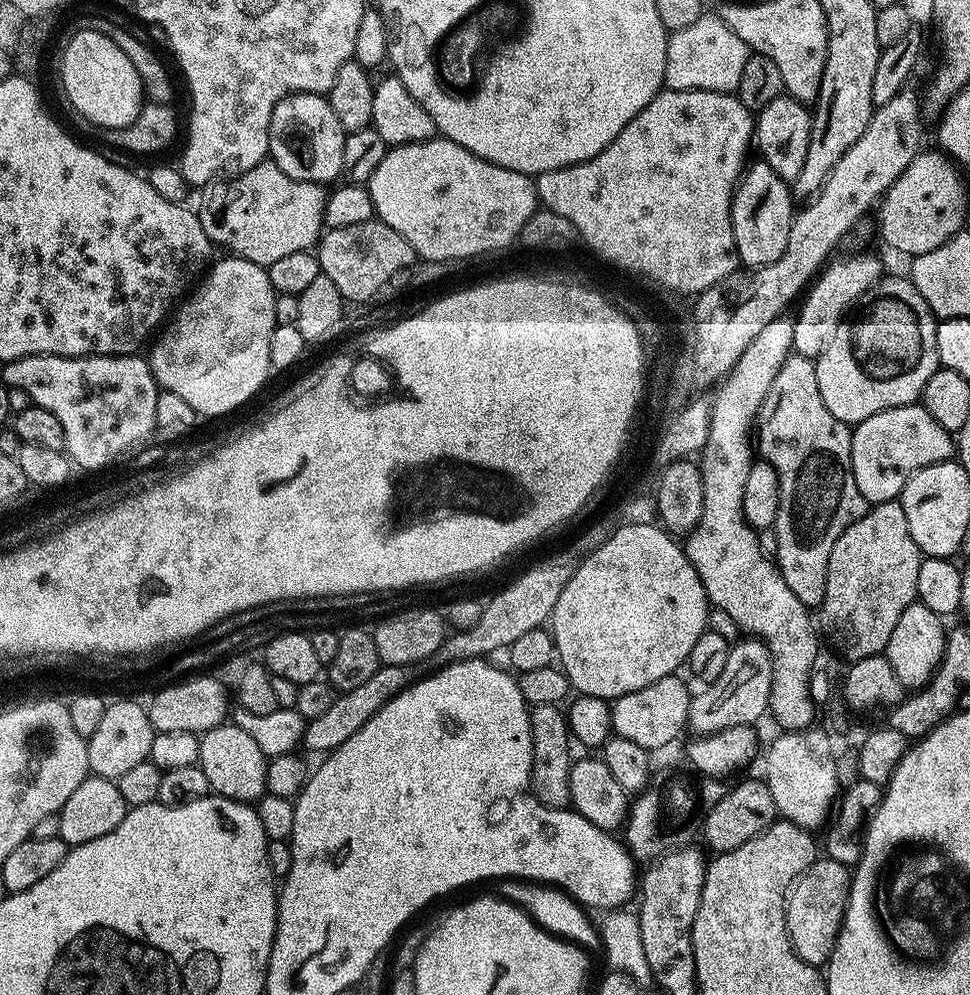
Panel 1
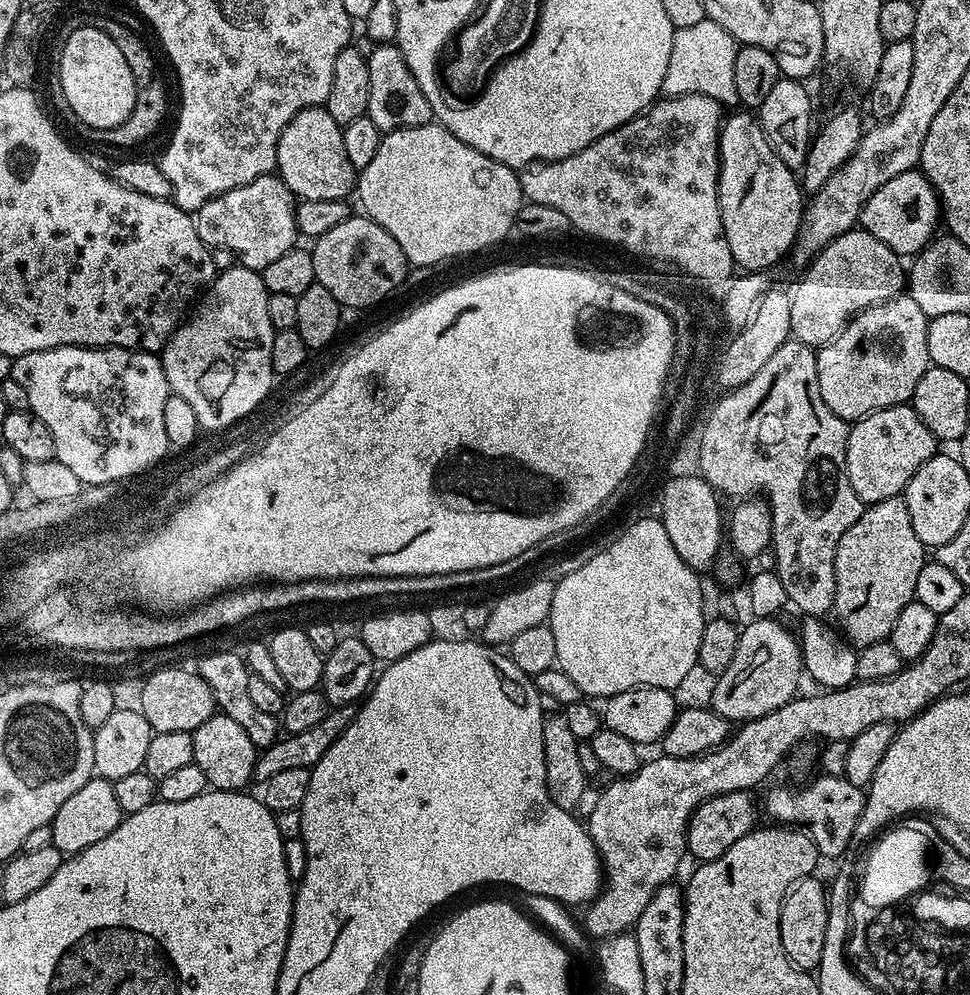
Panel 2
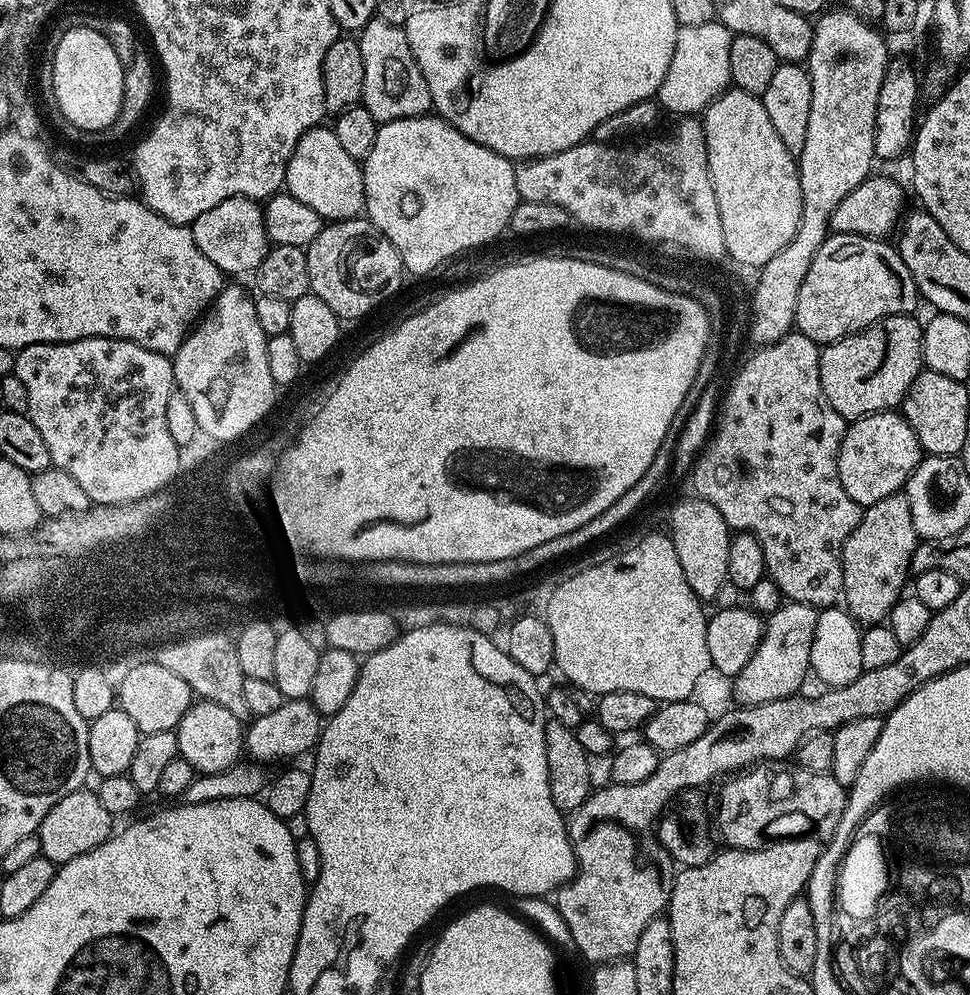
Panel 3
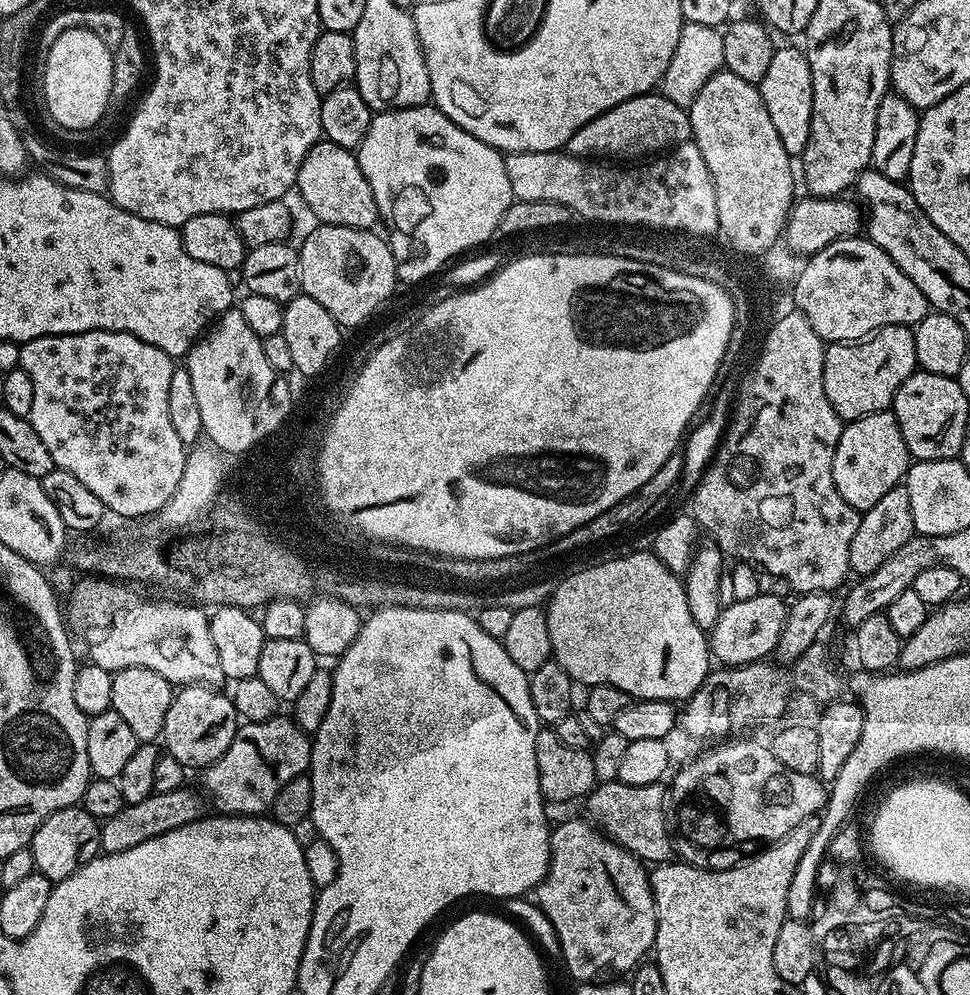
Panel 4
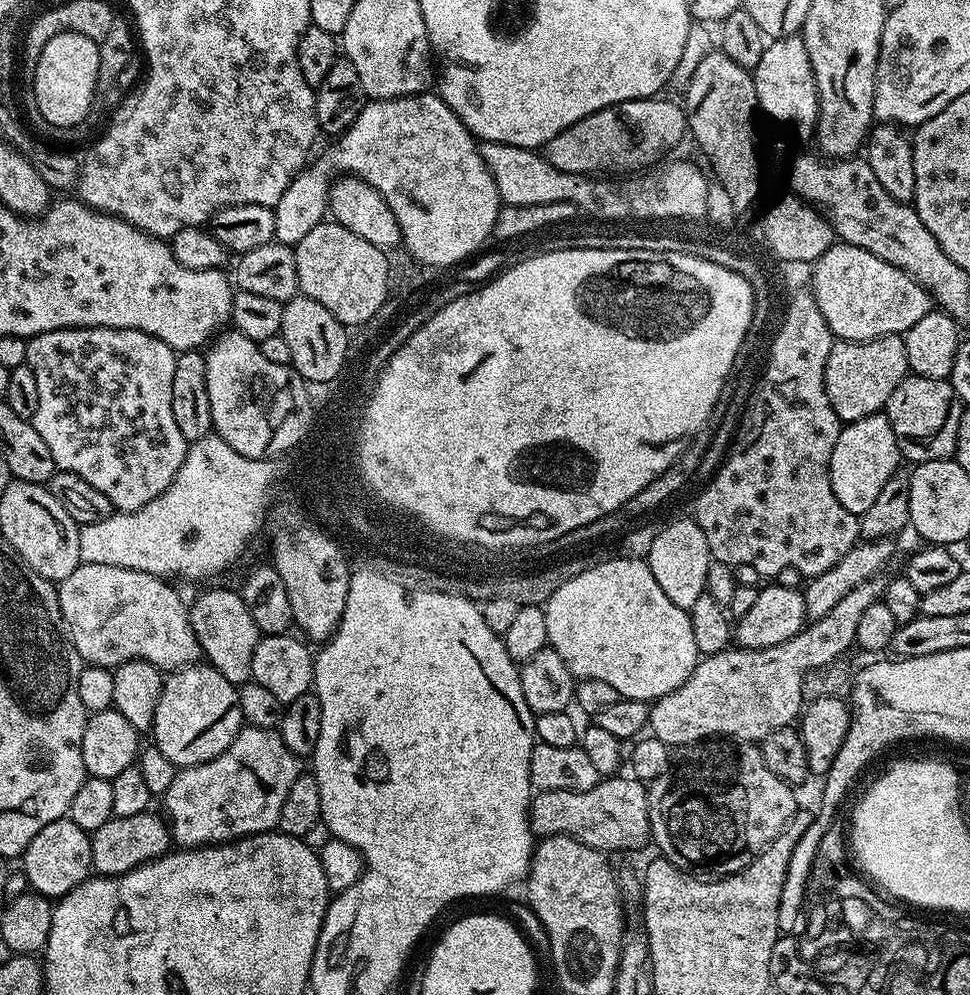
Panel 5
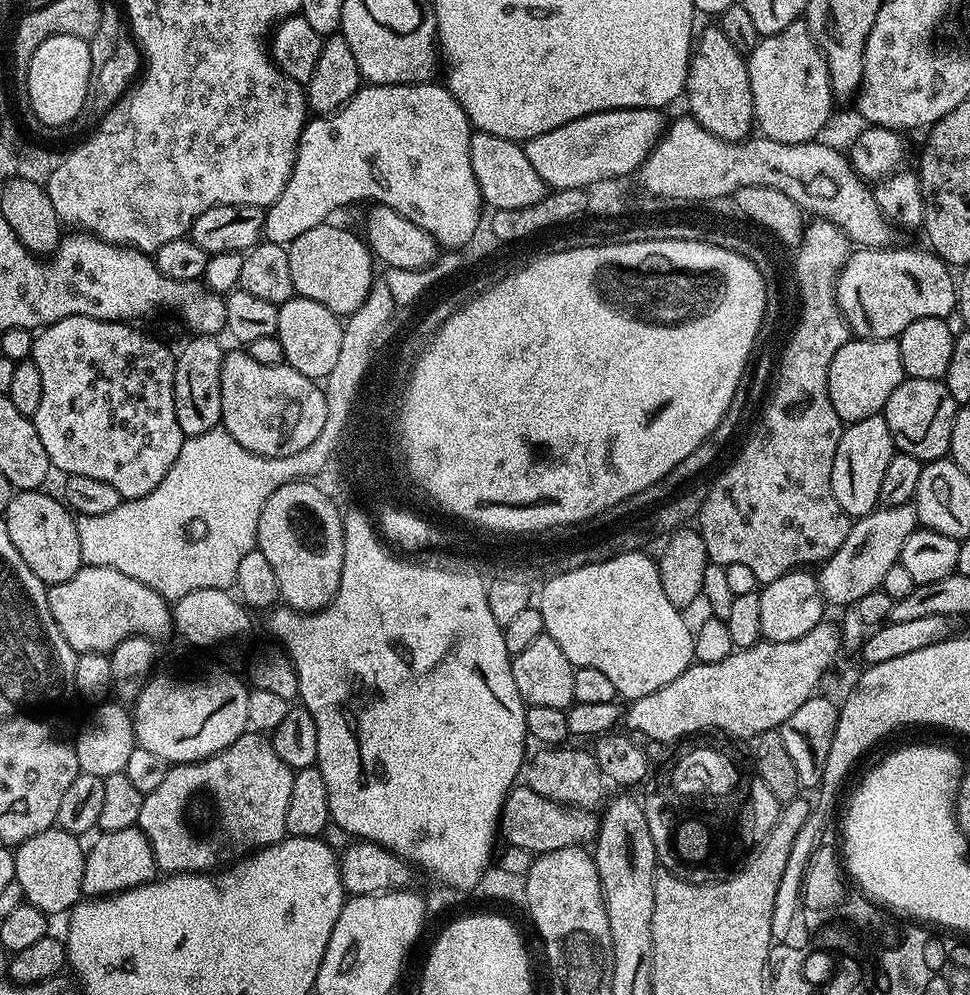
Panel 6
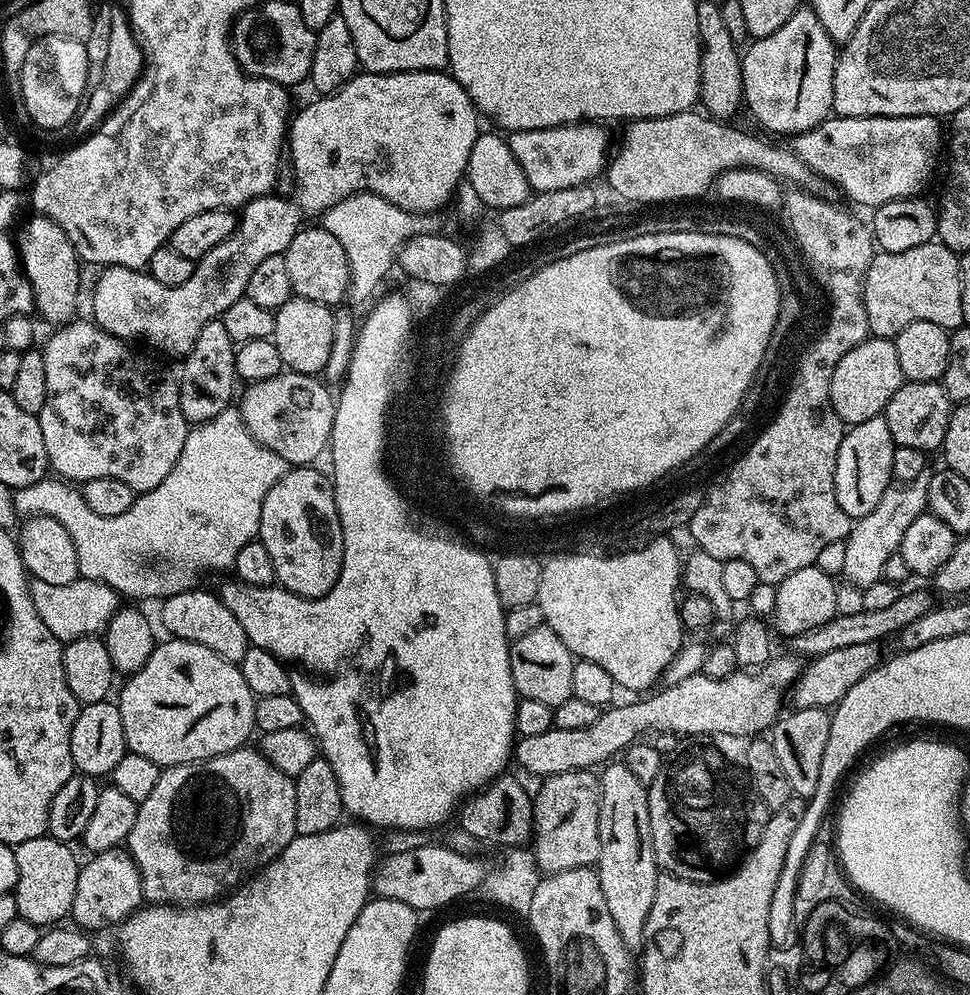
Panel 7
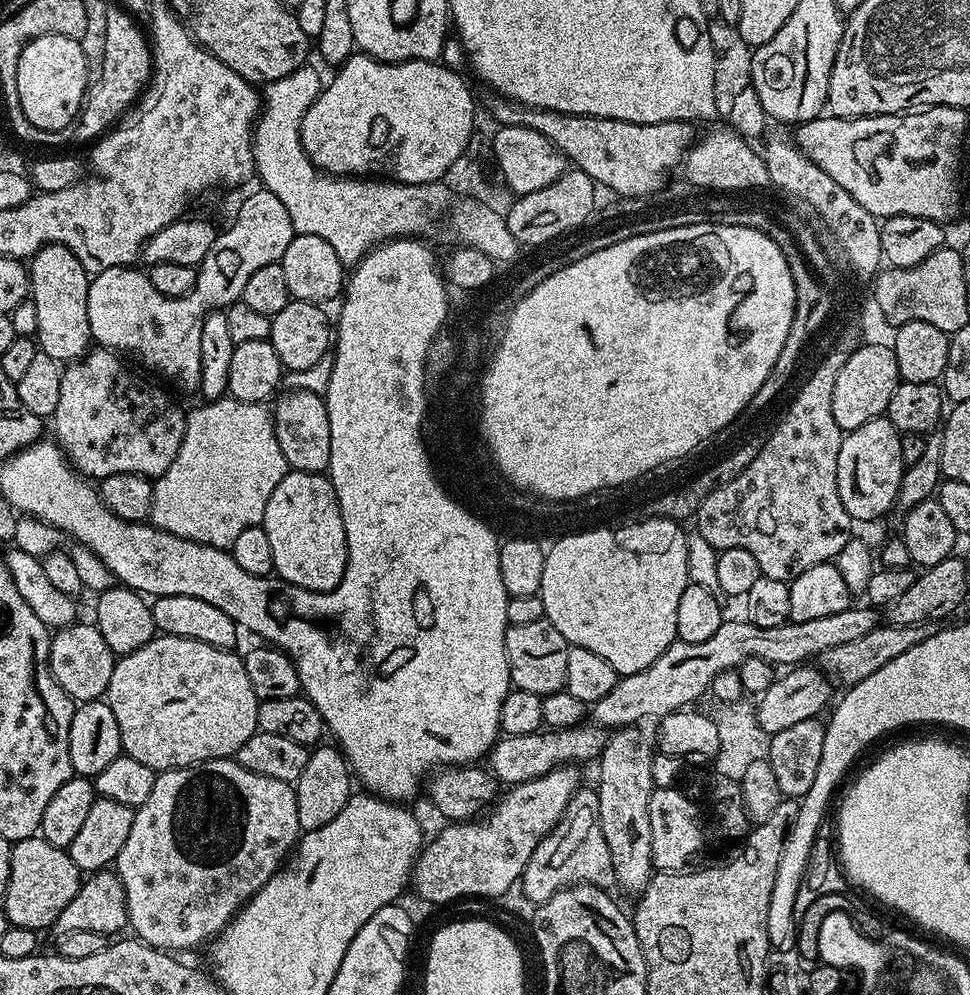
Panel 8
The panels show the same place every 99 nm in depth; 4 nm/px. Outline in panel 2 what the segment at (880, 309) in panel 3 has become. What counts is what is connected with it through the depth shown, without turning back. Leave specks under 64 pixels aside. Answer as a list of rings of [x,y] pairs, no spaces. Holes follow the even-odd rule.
[[[853,230],[834,237],[825,248],[820,249],[812,257],[804,277],[796,284],[796,289],[791,289],[790,295],[790,330],[791,339],[808,344],[814,350],[819,350],[824,345],[835,340],[843,332],[853,316],[865,310],[872,304],[881,304],[883,300],[892,300],[901,295],[906,288],[906,264],[897,256],[886,242],[878,242],[878,238],[871,236],[863,230]]]

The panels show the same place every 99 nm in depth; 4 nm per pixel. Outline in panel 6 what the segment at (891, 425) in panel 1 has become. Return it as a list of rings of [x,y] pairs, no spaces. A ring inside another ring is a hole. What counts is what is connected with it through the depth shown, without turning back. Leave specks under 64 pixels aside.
[[[884,415],[862,418],[845,427],[838,442],[838,450],[834,454],[832,471],[834,498],[838,498],[838,506],[842,506],[845,514],[859,518],[876,511],[880,504],[882,477],[886,475],[886,466],[890,466],[893,455],[894,445],[890,426],[886,426]]]

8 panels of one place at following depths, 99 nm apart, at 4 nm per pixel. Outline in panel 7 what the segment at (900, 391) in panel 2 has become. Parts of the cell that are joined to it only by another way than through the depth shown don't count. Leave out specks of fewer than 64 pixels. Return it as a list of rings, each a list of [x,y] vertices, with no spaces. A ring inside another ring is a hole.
[[[872,336],[854,346],[850,354],[842,354],[842,362],[834,366],[834,378],[830,378],[830,402],[834,406],[834,414],[838,414],[838,418],[848,426],[866,422],[883,413],[890,398],[894,398],[904,383],[895,339]]]

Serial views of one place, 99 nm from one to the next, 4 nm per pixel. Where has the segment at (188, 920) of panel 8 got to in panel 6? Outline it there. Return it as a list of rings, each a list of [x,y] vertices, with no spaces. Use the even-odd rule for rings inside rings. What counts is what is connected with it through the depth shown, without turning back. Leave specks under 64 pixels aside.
[[[245,730],[241,736],[239,736],[232,745],[226,750],[222,750],[217,756],[208,756],[204,760],[195,760],[193,764],[174,764],[169,767],[166,779],[155,788],[150,790],[150,794],[144,798],[142,802],[142,814],[138,814],[138,827],[146,834],[146,838],[150,842],[150,846],[154,850],[154,858],[156,859],[156,867],[161,873],[175,874],[177,872],[202,872],[205,874],[215,873],[217,870],[223,869],[225,866],[231,866],[236,863],[237,860],[247,857],[249,854],[270,846],[271,844],[278,843],[279,840],[283,840],[286,835],[286,809],[290,807],[290,790],[292,789],[292,777],[294,775],[293,769],[286,766],[286,762],[282,762],[282,758],[278,758],[278,754],[274,754],[274,746],[271,739],[267,735],[261,734],[255,730]]]

